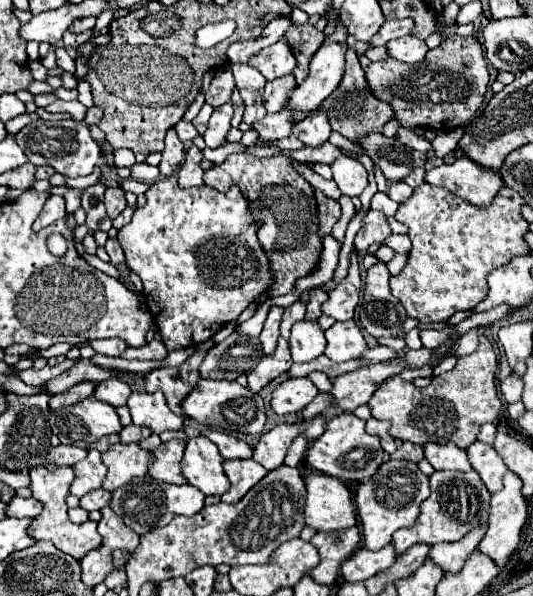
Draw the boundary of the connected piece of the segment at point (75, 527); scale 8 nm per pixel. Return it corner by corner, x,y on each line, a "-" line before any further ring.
39,466
35,470
29,470
29,476
31,476
31,486
29,488
33,492
33,498
45,504
43,512
33,520
33,524
29,528
29,534
35,540
51,540
61,552
71,554
77,560
81,560
89,550
101,546
101,536
97,531
97,522
89,520
82,524
76,524
71,522
69,516
67,516
69,506
67,506
65,500
69,496
69,486
71,486
71,482
75,478
75,474
73,474
73,470
69,466
61,466
55,472
49,472
47,468

